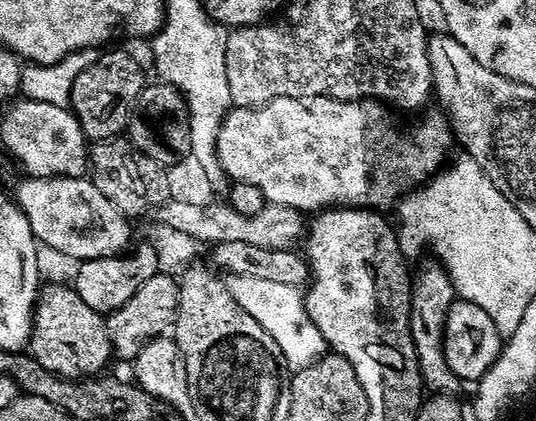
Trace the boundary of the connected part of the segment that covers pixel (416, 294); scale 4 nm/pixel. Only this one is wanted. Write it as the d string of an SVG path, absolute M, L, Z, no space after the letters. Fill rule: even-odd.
M434 264L430 268L422 269L413 279L411 292L410 332L414 342L416 357L418 358L421 383L436 394L459 397L462 381L457 377L448 362L444 350L444 328L450 305L455 301L455 288L448 276L447 269Z

